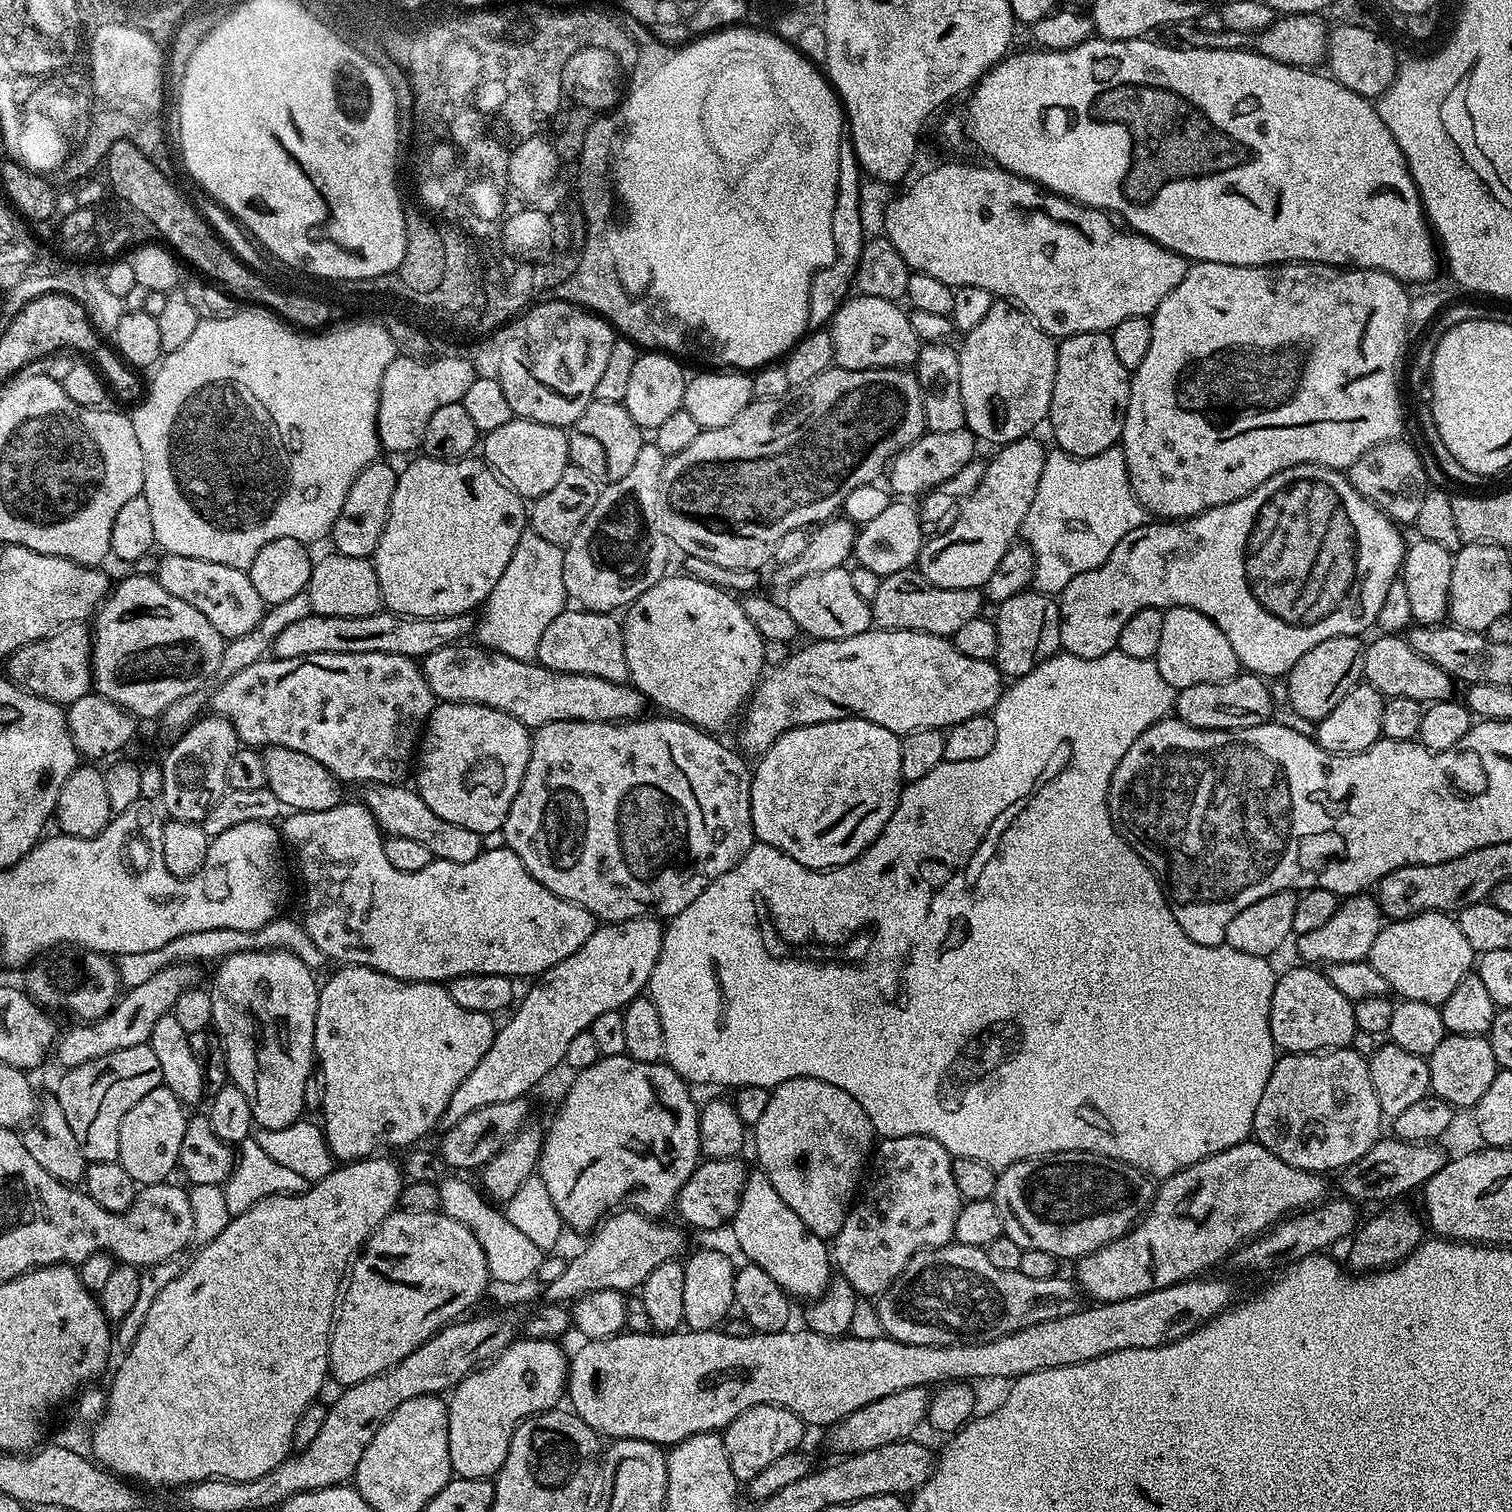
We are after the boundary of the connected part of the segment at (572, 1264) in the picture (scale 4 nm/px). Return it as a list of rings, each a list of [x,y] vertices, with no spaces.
[[[616,1210],[611,1213],[591,1233],[588,1245],[568,1260],[566,1270],[554,1282],[543,1289],[543,1299],[549,1304],[574,1302],[577,1297],[585,1296],[598,1290],[618,1290],[625,1294],[639,1289],[644,1279],[654,1270],[654,1266],[662,1266],[662,1262],[675,1259],[683,1244],[681,1232],[674,1226],[660,1224],[659,1219],[643,1216],[635,1210]]]

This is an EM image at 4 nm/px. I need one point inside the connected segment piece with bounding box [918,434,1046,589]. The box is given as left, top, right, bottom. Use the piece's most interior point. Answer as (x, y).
(965, 556)

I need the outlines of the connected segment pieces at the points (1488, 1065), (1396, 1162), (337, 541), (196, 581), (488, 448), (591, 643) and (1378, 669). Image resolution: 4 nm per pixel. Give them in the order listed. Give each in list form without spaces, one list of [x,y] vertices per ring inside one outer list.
[[[1448,1034],[1428,1057],[1430,1070],[1431,1095],[1442,1098],[1453,1109],[1475,1109],[1476,1103],[1486,1094],[1490,1082],[1494,1082],[1498,1065],[1494,1058],[1494,1050],[1487,1036],[1471,1036],[1470,1034]]]
[[[1393,1136],[1381,1137],[1362,1158],[1356,1160],[1353,1164],[1349,1164],[1348,1167],[1341,1171],[1339,1175],[1341,1176],[1340,1186],[1343,1190],[1341,1193],[1359,1203],[1374,1202],[1376,1200],[1388,1200],[1384,1202],[1390,1202],[1393,1201],[1390,1199],[1396,1198],[1414,1188],[1419,1189],[1446,1162],[1446,1156],[1443,1156],[1441,1150],[1436,1147],[1438,1146],[1431,1143],[1406,1143],[1404,1140],[1399,1140]]]
[[[373,462],[367,464],[354,478],[354,486],[346,494],[346,502],[342,502],[342,510],[334,522],[330,533],[330,541],[337,553],[350,558],[368,558],[373,555],[382,538],[382,530],[386,526],[386,518],[390,514],[390,502],[394,498],[397,469],[388,464]]]
[[[170,552],[159,557],[154,575],[162,590],[174,594],[174,598],[182,598],[182,602],[190,602],[190,606],[194,606],[194,610],[199,610],[210,621],[210,626],[214,626],[214,630],[218,630],[218,634],[224,636],[225,641],[241,638],[262,622],[266,605],[254,582],[250,582],[245,569],[222,566],[222,562],[206,562],[202,558],[186,558],[182,554]]]
[[[513,418],[506,426],[490,430],[483,437],[483,459],[489,468],[525,501],[537,500],[546,490],[551,490],[562,478],[562,470],[570,463],[568,458],[568,433],[542,422]]]
[[[575,611],[560,612],[558,618],[554,618],[550,626],[546,626],[542,642],[538,642],[536,660],[555,672],[573,672],[583,676],[606,678],[619,684],[625,683],[629,675],[621,621],[607,612]]]
[[[1380,634],[1377,637],[1377,640],[1369,639],[1364,649],[1363,683],[1378,690],[1385,698],[1397,696],[1398,698],[1414,698],[1421,702],[1453,699],[1453,677],[1416,653],[1403,635]]]

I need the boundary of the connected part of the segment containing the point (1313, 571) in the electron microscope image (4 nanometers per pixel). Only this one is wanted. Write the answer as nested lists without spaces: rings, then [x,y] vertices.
[[[1295,464],[1262,482],[1250,494],[1230,502],[1226,506],[1214,506],[1197,516],[1189,516],[1186,520],[1179,522],[1146,522],[1138,530],[1130,530],[1118,546],[1106,558],[1106,562],[1101,568],[1095,568],[1089,572],[1078,574],[1068,583],[1062,593],[1062,600],[1066,607],[1062,612],[1062,624],[1065,629],[1068,628],[1074,635],[1088,636],[1085,644],[1067,645],[1066,652],[1069,656],[1081,656],[1087,660],[1093,660],[1099,656],[1104,656],[1117,647],[1122,626],[1134,618],[1134,614],[1143,608],[1159,608],[1167,610],[1170,608],[1193,608],[1218,626],[1226,638],[1230,638],[1230,646],[1234,646],[1234,654],[1240,659],[1241,665],[1249,673],[1255,674],[1261,678],[1276,676],[1272,678],[1287,677],[1289,670],[1306,654],[1306,650],[1314,650],[1318,642],[1326,642],[1326,638],[1338,638],[1339,636],[1360,636],[1369,627],[1375,625],[1378,618],[1378,609],[1382,607],[1382,601],[1386,598],[1386,590],[1390,590],[1390,582],[1398,578],[1404,563],[1404,554],[1406,551],[1406,540],[1400,537],[1401,529],[1395,520],[1391,520],[1382,510],[1378,510],[1374,504],[1371,504],[1366,498],[1354,490],[1354,486],[1348,481],[1347,475],[1341,469],[1327,468],[1321,464]]]

